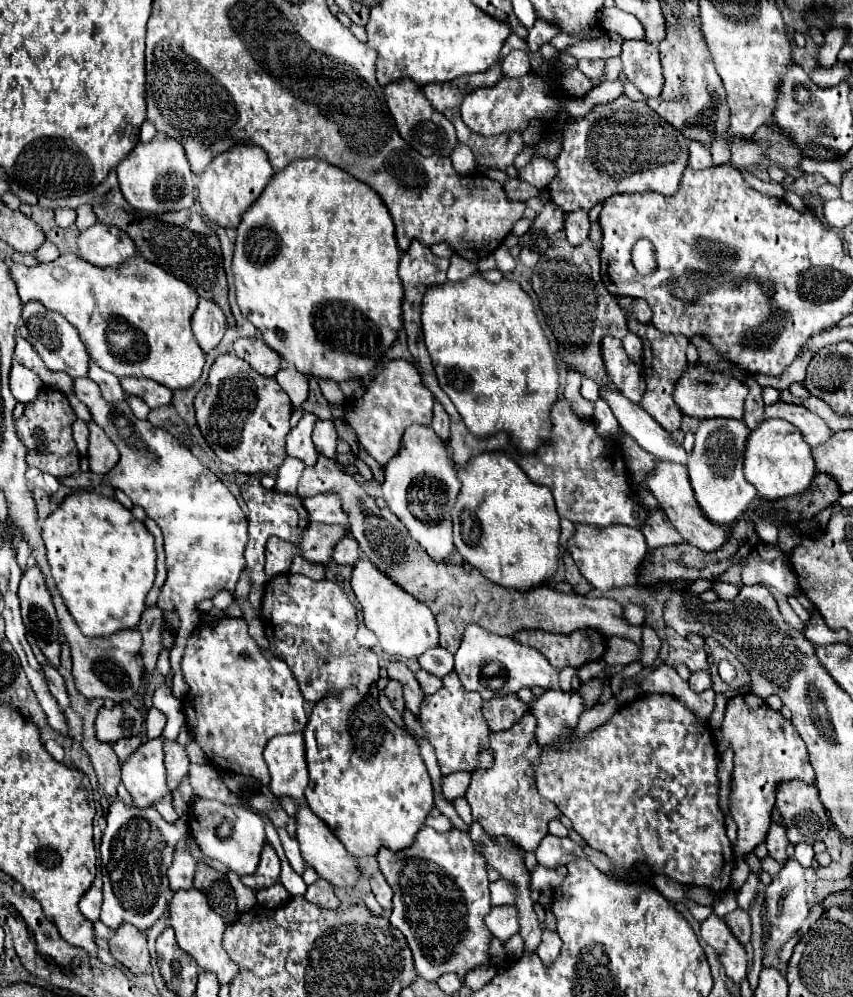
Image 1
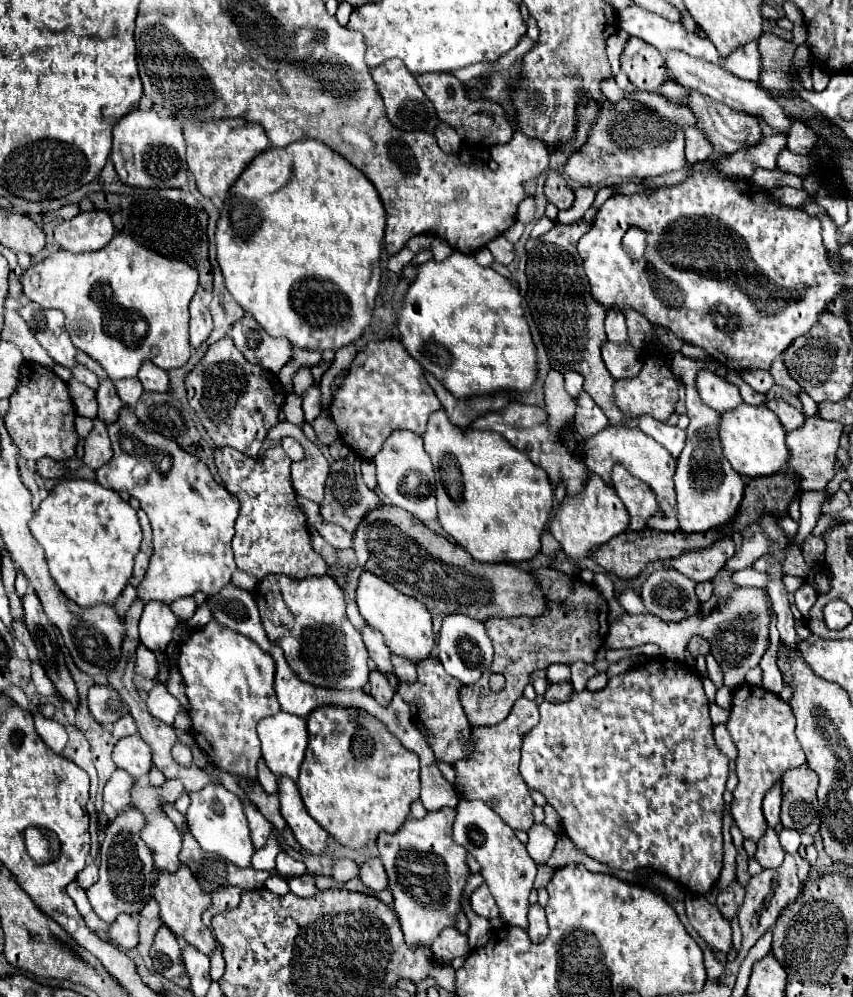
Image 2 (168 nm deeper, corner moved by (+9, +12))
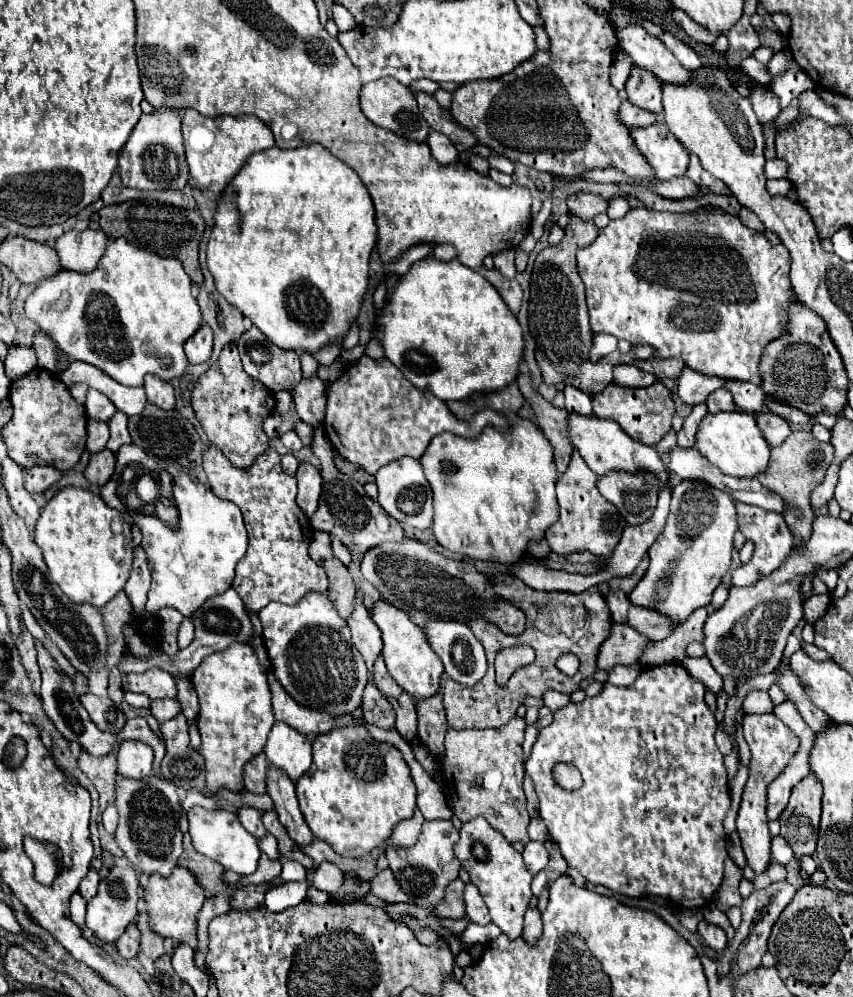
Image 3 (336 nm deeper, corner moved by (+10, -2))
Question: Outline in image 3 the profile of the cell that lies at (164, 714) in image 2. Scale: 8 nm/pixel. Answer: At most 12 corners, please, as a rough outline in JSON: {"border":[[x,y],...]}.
{"border":[[152,699],[150,711],[166,723],[180,711],[176,699]]}

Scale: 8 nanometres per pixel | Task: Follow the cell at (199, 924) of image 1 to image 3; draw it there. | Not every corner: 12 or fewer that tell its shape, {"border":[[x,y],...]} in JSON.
{"border":[[184,867],[152,875],[144,893],[152,931],[198,947],[206,897]]}

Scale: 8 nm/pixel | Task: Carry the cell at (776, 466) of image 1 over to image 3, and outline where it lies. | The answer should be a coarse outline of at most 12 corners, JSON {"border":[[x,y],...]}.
{"border":[[746,411],[706,415],[696,445],[722,473],[754,479],[770,443]]}

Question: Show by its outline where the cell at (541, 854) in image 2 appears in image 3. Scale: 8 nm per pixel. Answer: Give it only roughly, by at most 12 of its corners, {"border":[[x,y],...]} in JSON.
{"border":[[530,841],[524,847],[524,863],[532,875],[546,869],[544,843]]}

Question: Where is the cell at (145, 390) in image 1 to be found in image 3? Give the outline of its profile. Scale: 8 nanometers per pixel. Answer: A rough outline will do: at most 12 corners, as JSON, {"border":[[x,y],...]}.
{"border":[[154,375],[144,377],[148,403],[174,409],[174,389]]}

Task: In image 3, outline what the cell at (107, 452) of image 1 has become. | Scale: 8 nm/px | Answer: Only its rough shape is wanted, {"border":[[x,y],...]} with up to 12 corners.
{"border":[[114,453],[90,455],[84,477],[92,487],[108,483],[114,473]]}

